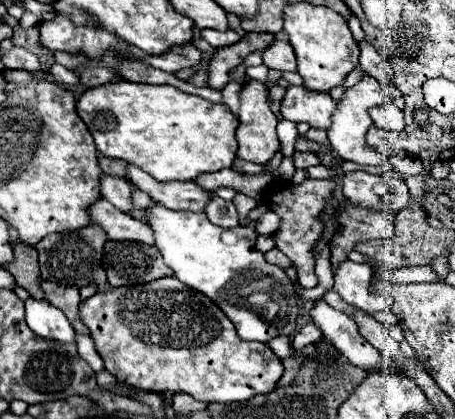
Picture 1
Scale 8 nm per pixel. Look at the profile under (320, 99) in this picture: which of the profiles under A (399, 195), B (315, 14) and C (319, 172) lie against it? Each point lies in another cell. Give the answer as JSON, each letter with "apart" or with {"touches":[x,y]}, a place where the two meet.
{"A":"apart","B":{"touches":[313,90]},"C":"apart"}

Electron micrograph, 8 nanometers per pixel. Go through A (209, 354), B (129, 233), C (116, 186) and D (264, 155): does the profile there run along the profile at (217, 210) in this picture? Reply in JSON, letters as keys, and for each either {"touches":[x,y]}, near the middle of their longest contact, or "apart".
{"A":"apart","B":"apart","C":"apart","D":"apart"}

